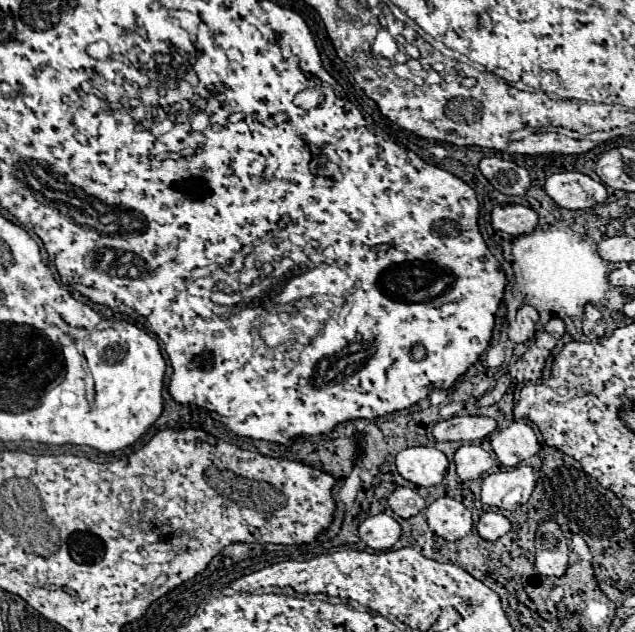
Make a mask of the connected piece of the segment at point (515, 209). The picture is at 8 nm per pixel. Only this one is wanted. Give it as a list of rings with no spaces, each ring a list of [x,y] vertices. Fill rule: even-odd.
[[[497,204],[491,212],[491,226],[493,230],[501,230],[505,234],[531,234],[537,226],[537,214],[519,204]]]

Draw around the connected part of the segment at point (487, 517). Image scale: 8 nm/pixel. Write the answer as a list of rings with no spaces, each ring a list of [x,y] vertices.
[[[487,510],[487,512],[481,514],[477,530],[479,530],[481,538],[485,538],[485,540],[497,540],[497,538],[501,538],[503,534],[507,534],[511,530],[511,522],[501,512]]]

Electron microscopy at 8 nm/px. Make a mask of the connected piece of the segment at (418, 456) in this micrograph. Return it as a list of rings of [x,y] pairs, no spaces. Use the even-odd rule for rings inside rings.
[[[431,446],[405,448],[397,454],[399,474],[417,486],[435,486],[447,472],[447,456]]]

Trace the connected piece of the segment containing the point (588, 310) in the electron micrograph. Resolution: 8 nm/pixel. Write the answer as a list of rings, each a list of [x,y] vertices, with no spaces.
[[[587,304],[585,306],[585,312],[583,312],[583,334],[589,338],[589,340],[599,340],[605,336],[605,322],[603,322],[603,316],[601,312]]]

